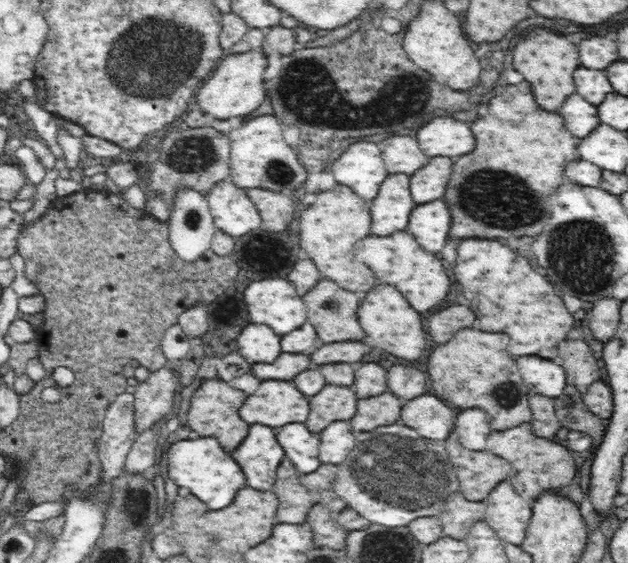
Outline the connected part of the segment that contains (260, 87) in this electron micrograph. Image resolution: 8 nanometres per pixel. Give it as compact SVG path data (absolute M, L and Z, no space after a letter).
M261 50L243 52L242 54L227 53L218 68L214 68L210 80L198 89L195 96L196 108L204 114L210 114L218 120L228 120L234 116L252 114L266 99L265 81L262 73L268 64L267 55Z

